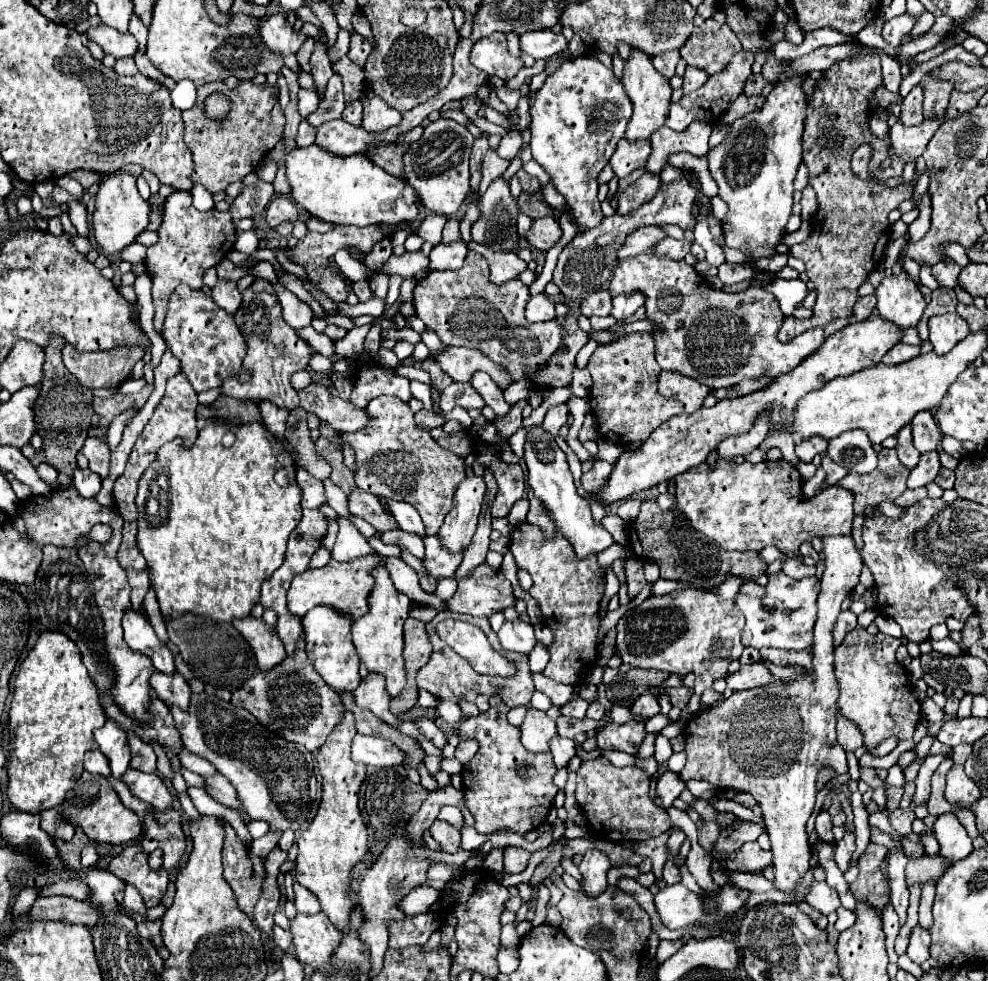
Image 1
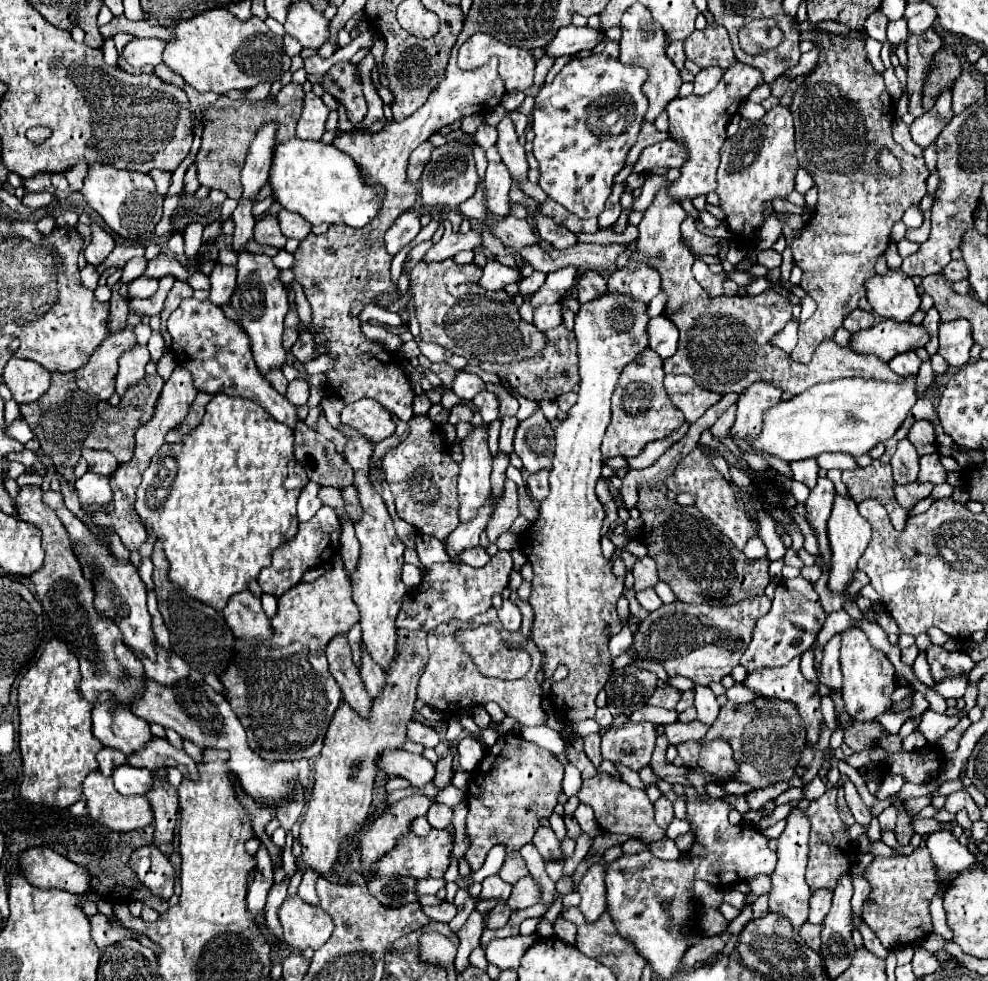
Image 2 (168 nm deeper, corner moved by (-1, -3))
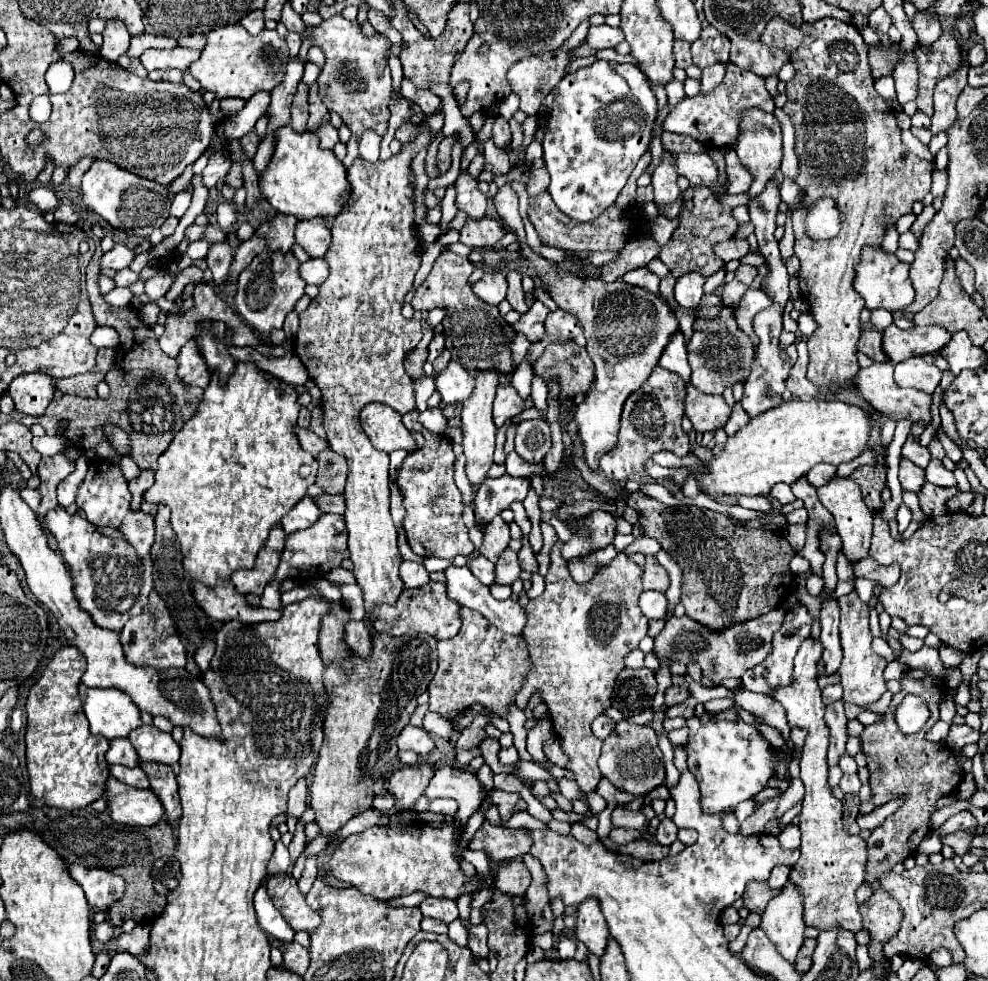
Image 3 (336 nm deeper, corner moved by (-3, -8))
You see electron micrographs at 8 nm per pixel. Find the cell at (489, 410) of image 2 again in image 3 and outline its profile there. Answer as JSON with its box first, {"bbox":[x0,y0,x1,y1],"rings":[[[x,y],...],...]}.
{"bbox":[493,384,533,426],"rings":[[[509,384],[509,386],[499,386],[495,400],[493,400],[493,422],[495,426],[501,426],[507,418],[515,418],[519,416],[525,408],[531,408],[533,402],[529,400],[521,400],[517,390]]]}

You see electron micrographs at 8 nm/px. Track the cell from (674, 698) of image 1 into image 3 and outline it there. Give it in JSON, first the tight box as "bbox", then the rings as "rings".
{"bbox":[667,696,697,718],"rings":[[[689,696],[683,704],[677,704],[677,706],[671,706],[667,710],[667,716],[669,718],[675,718],[675,716],[683,716],[683,718],[691,718],[695,714],[695,706],[697,706],[697,700],[693,696]]]}

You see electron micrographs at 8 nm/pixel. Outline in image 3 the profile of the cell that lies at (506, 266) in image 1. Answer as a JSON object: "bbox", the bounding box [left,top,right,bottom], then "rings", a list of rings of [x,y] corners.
{"bbox":[473,272,507,304],"rings":[[[485,272],[485,276],[473,284],[473,292],[485,300],[487,304],[499,304],[501,300],[505,300],[507,294],[507,280],[503,272]]]}

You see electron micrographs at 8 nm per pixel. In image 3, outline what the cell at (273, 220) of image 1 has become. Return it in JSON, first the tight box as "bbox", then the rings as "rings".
{"bbox":[295,220,331,258],"rings":[[[307,220],[297,224],[295,242],[311,256],[321,258],[331,242],[331,232],[325,228],[325,220]]]}

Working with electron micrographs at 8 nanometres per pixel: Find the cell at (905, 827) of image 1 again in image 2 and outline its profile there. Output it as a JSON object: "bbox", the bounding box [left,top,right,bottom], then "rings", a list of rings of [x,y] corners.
{"bbox":[913,819,941,837],"rings":[[[915,819],[913,827],[915,827],[915,833],[919,833],[921,837],[935,833],[935,831],[941,831],[941,823],[937,819]]]}

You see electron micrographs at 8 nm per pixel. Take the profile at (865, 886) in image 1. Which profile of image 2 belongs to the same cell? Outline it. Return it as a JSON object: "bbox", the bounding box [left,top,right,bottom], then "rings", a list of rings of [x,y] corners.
{"bbox":[863,847,941,949],"rings":[[[927,847],[915,849],[909,857],[875,857],[865,869],[865,877],[871,883],[871,895],[863,907],[863,921],[885,949],[917,945],[933,933],[929,903],[939,891],[941,879]]]}

